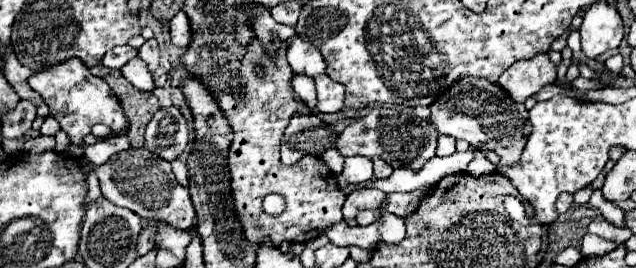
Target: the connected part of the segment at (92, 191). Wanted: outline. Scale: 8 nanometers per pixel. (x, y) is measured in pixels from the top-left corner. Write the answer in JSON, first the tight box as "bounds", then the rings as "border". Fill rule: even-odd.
{"bounds":[86,173,102,207],"border":[[[90,173],[88,175],[88,195],[86,195],[86,207],[96,199],[96,197],[100,197],[102,193],[100,193],[100,185],[98,185],[98,177],[94,175],[94,173]]]}

